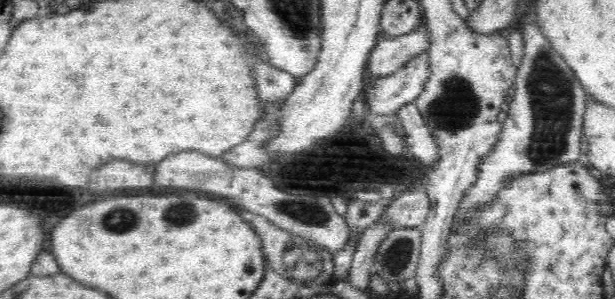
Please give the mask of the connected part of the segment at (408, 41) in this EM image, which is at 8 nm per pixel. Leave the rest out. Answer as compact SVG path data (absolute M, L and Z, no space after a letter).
M424 17L421 29L415 31L415 33L401 35L401 37L379 37L375 42L375 45L372 47L372 50L368 53L368 58L364 67L363 82L365 83L365 87L363 87L362 91L371 87L371 81L375 81L375 79L383 79L383 77L395 73L395 71L397 71L397 69L399 69L411 56L429 49L429 45L429 34L426 31L426 27L424 27Z

